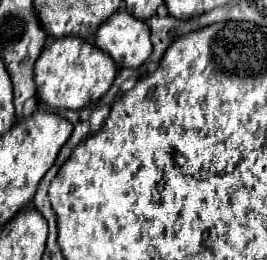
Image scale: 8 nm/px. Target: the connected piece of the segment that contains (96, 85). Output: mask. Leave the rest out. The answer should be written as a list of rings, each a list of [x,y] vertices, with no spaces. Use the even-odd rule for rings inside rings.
[[[56,39],[46,47],[34,63],[34,83],[38,97],[50,107],[84,109],[96,105],[100,97],[110,89],[116,77],[116,65],[104,51],[84,39]]]

